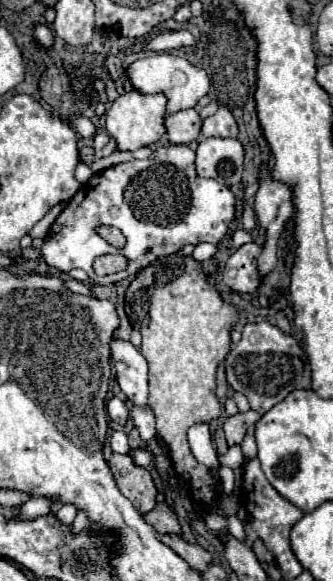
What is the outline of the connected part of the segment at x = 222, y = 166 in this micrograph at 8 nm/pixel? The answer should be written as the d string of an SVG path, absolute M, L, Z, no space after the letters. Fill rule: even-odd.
M204 138L196 150L196 172L202 178L236 186L244 170L244 146L236 138Z

